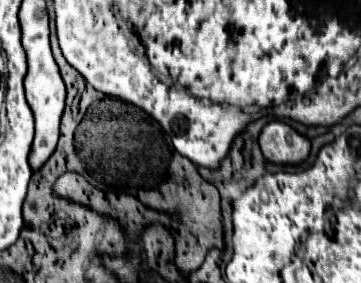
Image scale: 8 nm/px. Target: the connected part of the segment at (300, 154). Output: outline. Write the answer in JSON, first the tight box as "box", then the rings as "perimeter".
{"box":[260,120,310,164],"perimeter":[[[278,120],[262,130],[260,148],[264,158],[272,164],[300,164],[310,154],[310,142],[292,126]]]}

